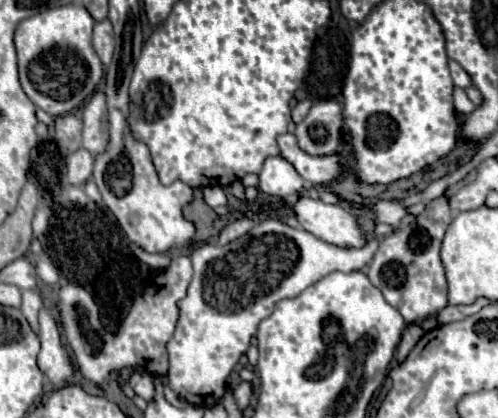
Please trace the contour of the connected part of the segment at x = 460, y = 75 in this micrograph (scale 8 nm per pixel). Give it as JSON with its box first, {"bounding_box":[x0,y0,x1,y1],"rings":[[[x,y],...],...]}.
{"bounding_box":[448,62,472,88],"rings":[[[448,62],[450,64],[450,74],[452,74],[452,80],[458,88],[470,88],[472,86],[472,80],[468,76],[468,72],[458,64],[458,62]]]}

